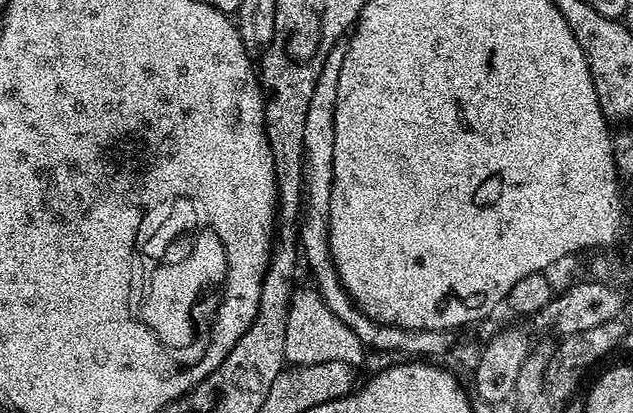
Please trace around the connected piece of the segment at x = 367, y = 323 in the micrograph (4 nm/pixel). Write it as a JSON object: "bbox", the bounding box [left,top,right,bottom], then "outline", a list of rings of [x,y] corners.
{"bbox":[299,39,455,361],"outline":[[[339,39],[329,57],[325,57],[325,66],[321,68],[321,77],[313,89],[313,98],[309,101],[309,114],[305,116],[305,157],[303,158],[303,198],[305,214],[299,223],[299,247],[301,259],[311,273],[313,288],[321,301],[340,321],[353,329],[363,346],[375,353],[390,353],[395,357],[408,357],[417,361],[427,361],[431,355],[443,355],[455,343],[455,335],[449,331],[414,331],[397,325],[385,325],[373,321],[364,311],[359,310],[355,299],[349,297],[343,282],[339,280],[337,265],[329,243],[329,197],[333,193],[333,141],[335,110],[337,109],[337,81],[341,78],[341,65],[345,65],[345,53],[348,40]]]}

